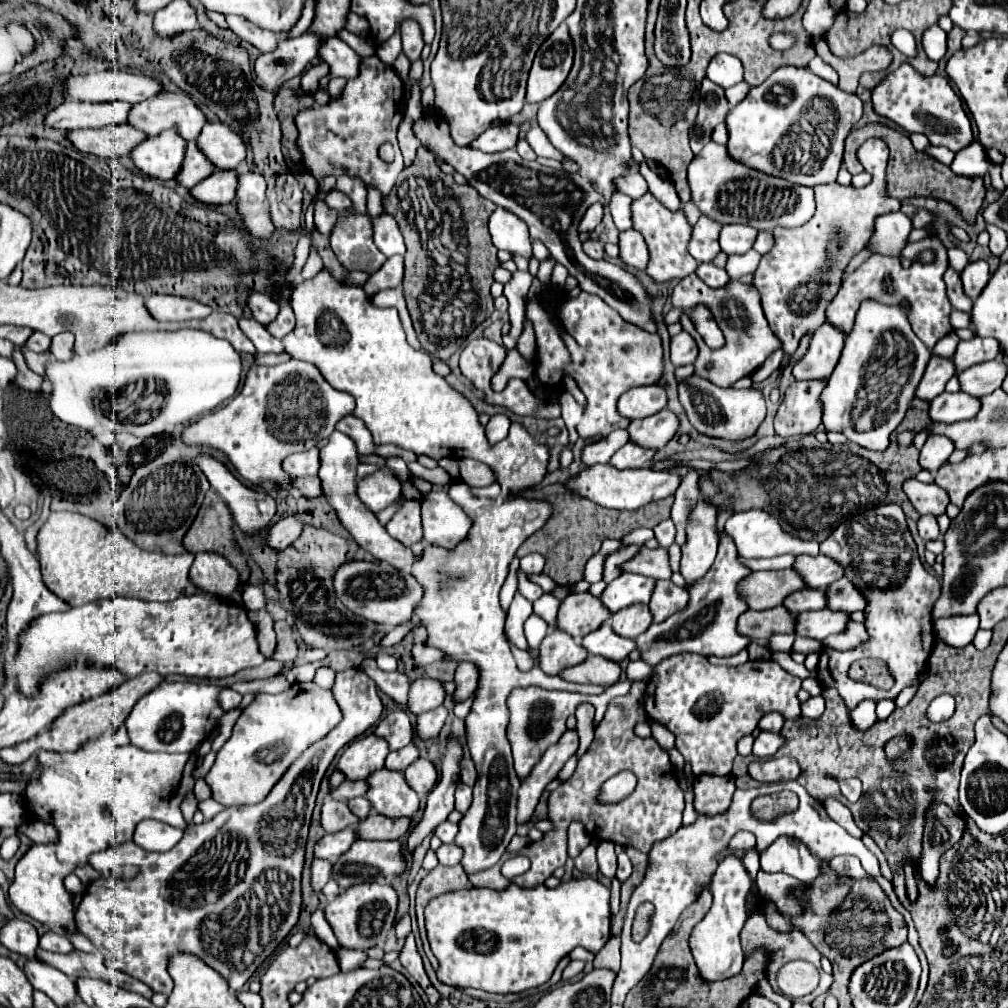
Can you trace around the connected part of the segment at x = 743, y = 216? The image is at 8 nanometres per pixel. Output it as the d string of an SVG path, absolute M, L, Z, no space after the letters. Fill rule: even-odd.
M708 143L688 167L688 183L692 189L692 201L704 215L714 221L742 223L758 231L772 231L774 227L800 227L814 215L814 189L794 185L780 177L770 177L750 169L740 161L732 161L726 153L726 145Z

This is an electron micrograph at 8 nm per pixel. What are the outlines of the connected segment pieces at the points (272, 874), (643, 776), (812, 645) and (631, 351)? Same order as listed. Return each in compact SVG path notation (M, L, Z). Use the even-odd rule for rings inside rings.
M362 669L336 673L332 693L342 711L342 723L324 741L302 753L262 803L228 807L204 825L191 823L184 830L182 841L166 853L150 853L128 841L124 843L128 847L112 845L88 857L92 867L118 867L126 863L140 867L134 879L100 877L92 881L76 909L80 933L102 949L108 967L140 979L156 993L168 995L174 987L168 973L170 957L190 953L218 971L232 991L240 991L288 937L302 909L306 839L322 777L338 751L372 729L382 715L376 683ZM264 875L266 915L262 899L256 893L256 915L252 915L250 925L246 897ZM230 907L234 907L232 921L222 921Z
M636 681L628 695L616 697L610 701L606 715L602 723L596 727L594 741L590 743L588 751L580 757L578 767L574 775L564 781L556 791L552 791L548 799L550 807L550 819L554 821L556 829L546 833L542 841L530 843L520 853L526 855L532 861L532 867L528 873L506 879L500 873L502 863L494 865L492 869L486 869L478 875L470 875L470 883L476 887L492 887L492 889L506 889L508 885L516 883L520 887L536 887L542 885L548 877L552 877L554 869L562 867L566 863L566 829L570 821L578 819L584 823L590 837L600 841L612 841L618 845L632 845L644 853L648 853L654 845L654 841L662 841L670 835L674 835L682 827L682 811L684 811L684 793L676 779L676 769L672 767L668 755L664 749L650 737L640 739L634 735L634 725L638 721L646 721L646 713L642 711L642 699L644 699L646 683ZM618 771L632 771L638 777L638 785L634 793L620 803L600 803L596 801L600 787L606 779L616 775Z
M796 637L792 651L808 655L808 653L820 653L820 649L822 649L820 641L814 641L814 639L808 639L808 637Z
M546 289L536 299L532 299L532 301L526 299L526 319L532 323L534 333L536 333L536 371L534 371L534 375L536 377L572 377L578 383L580 391L586 395L586 407L584 407L582 419L576 425L576 431L582 439L606 437L614 429L624 429L624 417L618 417L618 409L616 409L620 395L638 385L658 383L664 375L660 335L646 333L644 329L626 323L598 295L590 295L590 293L582 291L578 297L568 297L564 291ZM562 333L572 335L576 339L576 343L580 345L582 357L586 359L580 363L580 367L570 361L570 349L566 347Z

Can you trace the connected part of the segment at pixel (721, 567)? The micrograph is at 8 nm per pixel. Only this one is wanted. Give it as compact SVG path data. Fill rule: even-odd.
M722 531L720 547L714 565L702 577L702 581L696 581L696 585L690 587L690 603L686 609L676 613L674 617L666 619L664 623L652 623L636 641L638 649L642 651L642 659L654 669L664 657L676 655L676 653L698 653L704 657L732 657L734 653L740 653L748 647L750 637L742 637L738 633L738 617L748 611L744 597L738 591L738 583L746 579L752 571L738 561L738 549L734 541L730 541L730 535Z

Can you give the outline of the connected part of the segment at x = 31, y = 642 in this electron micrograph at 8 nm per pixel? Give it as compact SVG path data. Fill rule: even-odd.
M198 591L194 595L178 597L168 603L148 603L148 601L138 601L138 599L100 599L94 603L86 603L82 607L72 607L66 613L50 613L38 617L30 629L22 635L20 647L16 655L12 655L6 665L4 673L8 677L6 689L12 689L12 679L14 687L18 685L22 693L32 695L38 689L38 681L42 681L48 673L58 669L62 663L68 661L88 661L92 665L110 665L120 669L124 675L134 677L144 671L158 671L160 675L196 675L202 679L220 679L220 677L230 677L242 669L262 665L266 657L258 649L256 641L256 627L248 619L248 609L234 603L232 605L206 591Z

